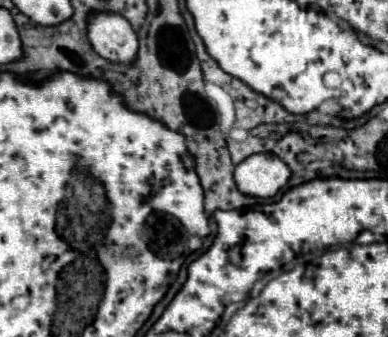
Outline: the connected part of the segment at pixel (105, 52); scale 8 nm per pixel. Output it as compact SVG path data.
M90 16L92 48L114 64L132 64L138 54L138 38L122 16Z

